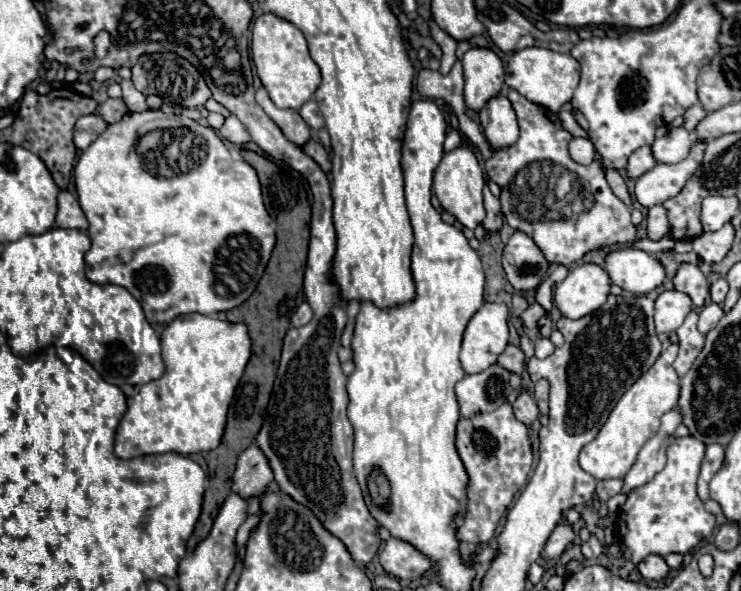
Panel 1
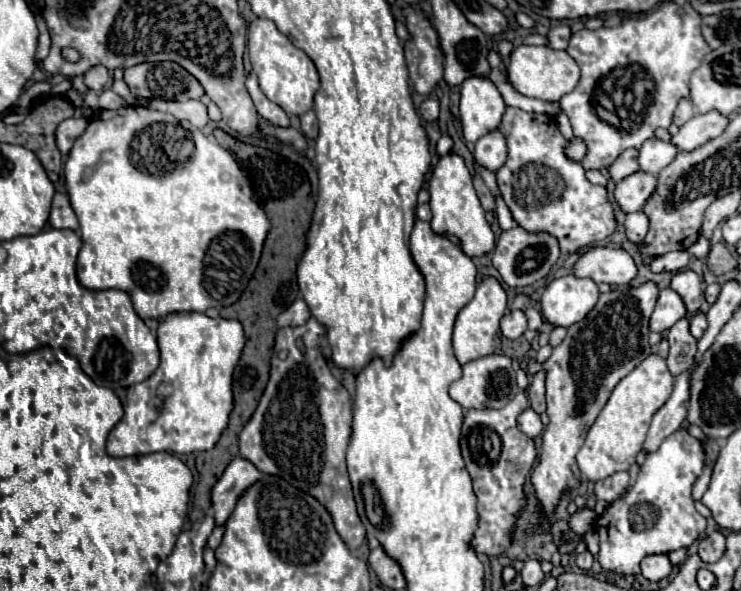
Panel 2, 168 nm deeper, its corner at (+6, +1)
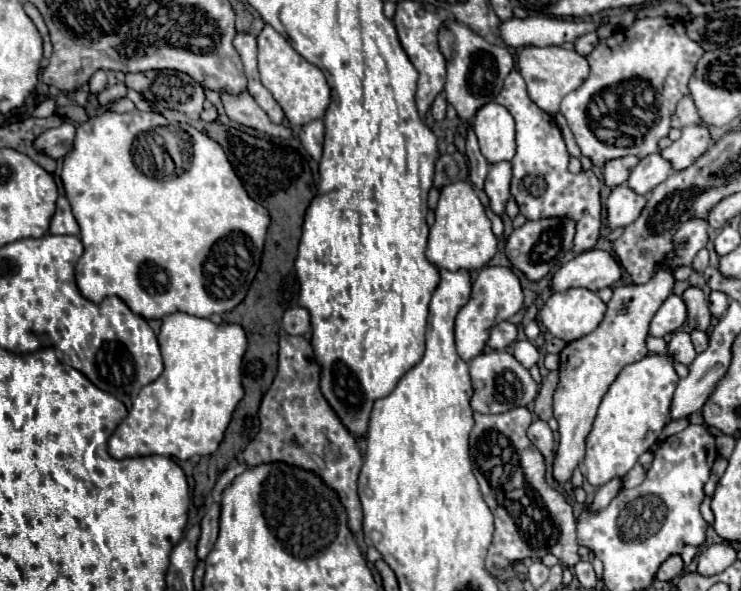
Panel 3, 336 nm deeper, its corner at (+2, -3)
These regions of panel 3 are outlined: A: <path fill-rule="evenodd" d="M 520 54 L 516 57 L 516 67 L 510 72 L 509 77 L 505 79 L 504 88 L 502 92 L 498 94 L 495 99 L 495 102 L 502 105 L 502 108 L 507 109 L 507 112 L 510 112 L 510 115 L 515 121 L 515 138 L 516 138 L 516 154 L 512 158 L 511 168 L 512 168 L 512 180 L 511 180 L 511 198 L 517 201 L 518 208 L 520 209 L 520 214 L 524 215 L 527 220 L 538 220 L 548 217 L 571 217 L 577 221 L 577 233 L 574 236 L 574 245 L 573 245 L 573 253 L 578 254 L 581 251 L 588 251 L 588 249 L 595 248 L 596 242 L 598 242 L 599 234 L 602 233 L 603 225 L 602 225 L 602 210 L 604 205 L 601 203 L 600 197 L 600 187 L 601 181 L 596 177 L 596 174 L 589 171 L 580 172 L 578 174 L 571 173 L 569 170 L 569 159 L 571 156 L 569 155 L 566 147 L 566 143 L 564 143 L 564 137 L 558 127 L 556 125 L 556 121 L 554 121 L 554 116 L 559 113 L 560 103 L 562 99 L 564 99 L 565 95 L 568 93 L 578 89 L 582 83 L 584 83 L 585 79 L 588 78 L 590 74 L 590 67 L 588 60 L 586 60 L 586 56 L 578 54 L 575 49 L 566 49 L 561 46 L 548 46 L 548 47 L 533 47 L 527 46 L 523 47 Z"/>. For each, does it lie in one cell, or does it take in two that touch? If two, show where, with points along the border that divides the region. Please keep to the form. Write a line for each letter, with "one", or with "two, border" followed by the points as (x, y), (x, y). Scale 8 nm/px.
A: two, border (516, 67), (526, 85), (527, 94), (543, 110), (553, 116)

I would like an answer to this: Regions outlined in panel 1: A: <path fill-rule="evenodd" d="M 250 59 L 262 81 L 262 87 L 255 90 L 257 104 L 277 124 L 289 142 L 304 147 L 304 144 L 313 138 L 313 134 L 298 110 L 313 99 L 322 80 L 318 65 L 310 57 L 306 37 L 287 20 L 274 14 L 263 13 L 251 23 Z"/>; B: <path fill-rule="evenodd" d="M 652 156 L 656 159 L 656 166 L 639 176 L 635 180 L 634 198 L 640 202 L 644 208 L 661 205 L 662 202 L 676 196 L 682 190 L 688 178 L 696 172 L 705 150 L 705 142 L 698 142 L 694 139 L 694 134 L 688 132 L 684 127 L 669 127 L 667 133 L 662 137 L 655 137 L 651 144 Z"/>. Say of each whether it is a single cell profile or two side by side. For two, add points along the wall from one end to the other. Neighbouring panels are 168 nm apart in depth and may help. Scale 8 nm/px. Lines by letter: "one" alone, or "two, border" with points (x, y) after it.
A: two, border (262, 87), (279, 107), (295, 109), (297, 111)
B: two, border (695, 141), (687, 155), (680, 161), (675, 163), (657, 163)

